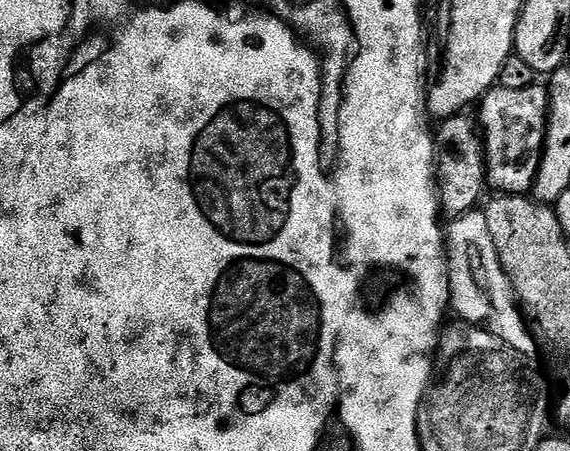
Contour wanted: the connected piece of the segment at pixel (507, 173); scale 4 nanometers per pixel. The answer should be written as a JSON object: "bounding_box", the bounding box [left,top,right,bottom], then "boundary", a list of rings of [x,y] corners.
{"bounding_box":[477,85,547,195],"boundary":[[[496,85],[478,103],[477,109],[477,125],[483,136],[483,152],[487,155],[488,187],[504,194],[530,195],[547,135],[547,86],[501,88]]]}

